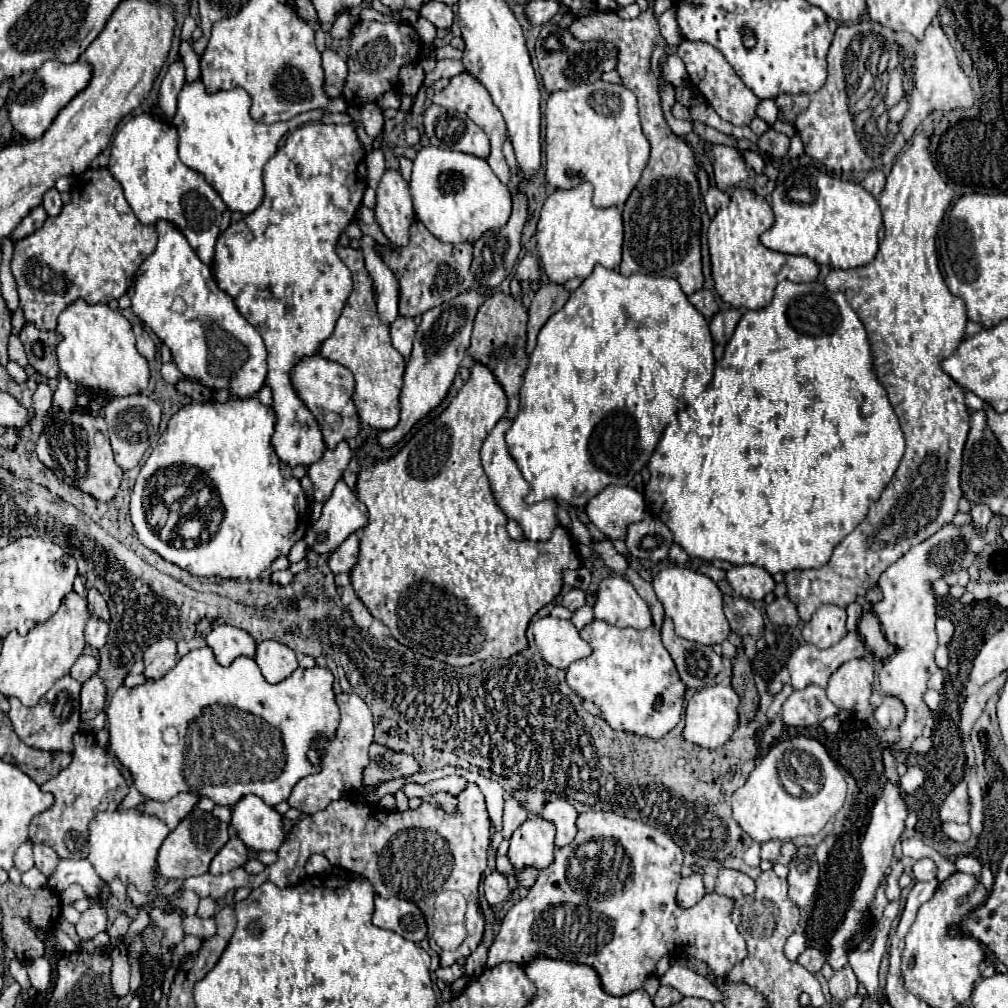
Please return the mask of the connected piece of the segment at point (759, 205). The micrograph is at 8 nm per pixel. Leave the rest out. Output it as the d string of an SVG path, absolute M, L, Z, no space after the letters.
M735 189L731 193L731 203L725 209L719 209L711 219L707 231L711 275L717 295L733 305L735 309L763 309L771 303L775 287L789 279L793 283L813 281L819 275L819 265L809 257L801 255L783 255L761 245L759 235L773 225L771 205L749 189Z

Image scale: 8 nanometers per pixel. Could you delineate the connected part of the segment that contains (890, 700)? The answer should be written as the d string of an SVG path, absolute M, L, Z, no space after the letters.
M887 695L883 705L875 711L875 719L883 727L899 727L905 721L905 705L899 697Z

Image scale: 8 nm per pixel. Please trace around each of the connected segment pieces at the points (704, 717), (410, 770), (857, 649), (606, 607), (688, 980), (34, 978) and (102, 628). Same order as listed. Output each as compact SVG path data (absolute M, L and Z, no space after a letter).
M713 685L707 689L697 691L685 709L685 729L683 737L699 747L707 749L719 749L723 747L735 733L739 723L739 695L733 691L733 687L725 685Z
M373 743L369 747L369 765L363 771L363 785L375 787L379 783L399 777L411 777L415 773L421 773L421 767L411 755L397 753L385 745Z
M849 631L843 641L831 649L815 649L815 645L801 645L787 661L793 689L805 689L807 685L827 687L831 673L851 659L863 659L871 653L857 631Z
M611 575L601 581L593 611L595 619L607 621L615 627L645 629L653 625L647 603L637 595L635 587L621 575Z
M675 963L663 977L659 977L661 985L675 987L685 997L701 997L711 1003L723 1003L725 995L719 991L709 979L701 977L699 973Z
M37 957L27 963L27 973L31 979L31 985L37 991L47 991L51 987L51 965L45 957Z
M89 615L87 625L85 625L85 641L95 647L101 649L107 641L107 631L109 631L109 623L105 623L103 619L97 619L93 615Z

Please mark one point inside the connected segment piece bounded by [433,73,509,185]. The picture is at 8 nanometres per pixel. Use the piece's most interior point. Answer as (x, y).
(464, 95)

